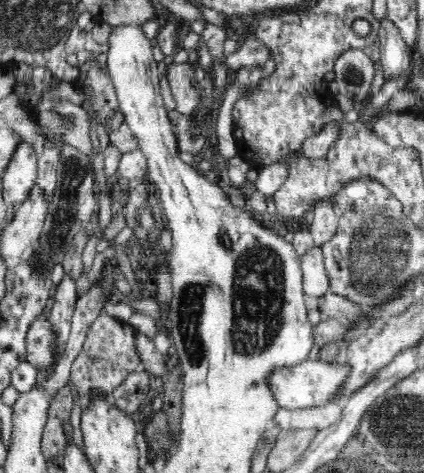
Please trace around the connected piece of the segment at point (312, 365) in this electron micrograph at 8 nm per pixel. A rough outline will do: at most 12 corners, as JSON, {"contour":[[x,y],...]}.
{"contour":[[308,359],[268,379],[280,408],[336,401],[350,366]]}

